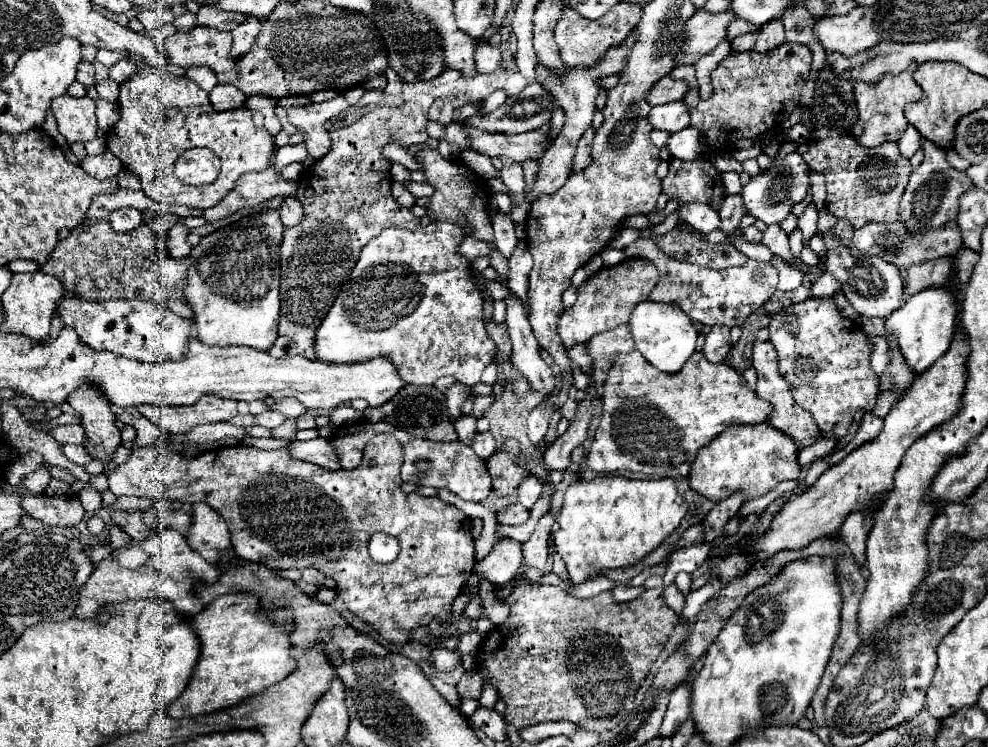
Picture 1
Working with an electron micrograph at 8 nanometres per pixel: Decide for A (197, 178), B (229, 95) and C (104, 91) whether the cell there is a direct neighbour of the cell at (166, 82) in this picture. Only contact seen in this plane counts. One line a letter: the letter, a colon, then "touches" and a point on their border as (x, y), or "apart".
A: touches (191, 149)
B: touches (221, 111)
C: touches (118, 93)

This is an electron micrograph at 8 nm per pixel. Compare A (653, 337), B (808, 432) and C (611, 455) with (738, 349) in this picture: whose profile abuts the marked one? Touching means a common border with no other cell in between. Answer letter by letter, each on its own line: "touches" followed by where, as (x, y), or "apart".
A: apart
B: touches (752, 344)
C: touches (732, 367)

